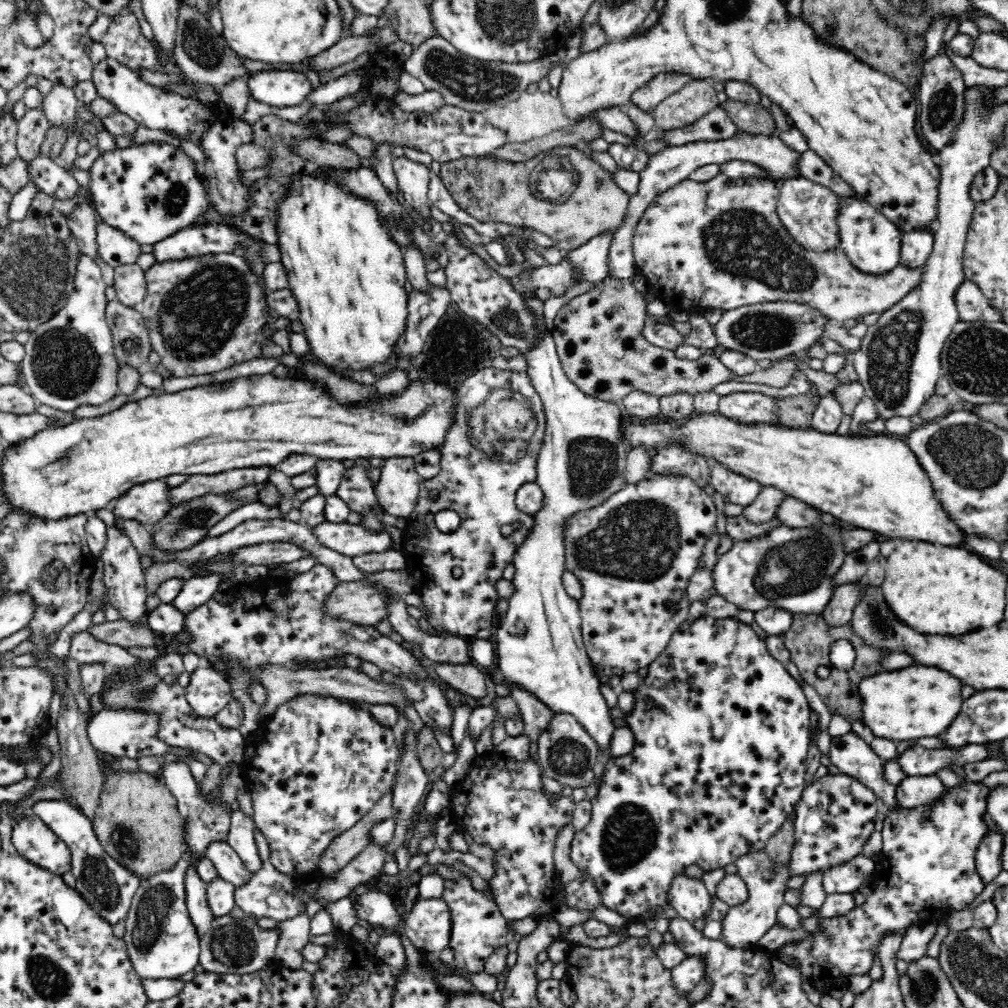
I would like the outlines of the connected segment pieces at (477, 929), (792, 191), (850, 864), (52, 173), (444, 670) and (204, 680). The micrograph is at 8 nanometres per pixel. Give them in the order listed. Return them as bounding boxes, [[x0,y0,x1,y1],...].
[[441,873,512,974],[777,176,841,252],[822,856,875,894],[26,154,83,200],[436,663,490,698],[185,665,233,718]]

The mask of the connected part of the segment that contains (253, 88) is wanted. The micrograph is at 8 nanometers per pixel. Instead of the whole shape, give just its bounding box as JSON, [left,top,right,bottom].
[247,67,315,108]

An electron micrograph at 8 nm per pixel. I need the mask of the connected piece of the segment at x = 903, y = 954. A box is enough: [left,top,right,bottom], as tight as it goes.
[897,923,937,963]

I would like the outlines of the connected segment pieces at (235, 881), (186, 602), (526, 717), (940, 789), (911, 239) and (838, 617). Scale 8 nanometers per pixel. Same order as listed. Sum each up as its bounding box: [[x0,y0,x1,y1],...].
[[204,840,253,889],[172,573,225,615],[509,687,555,740],[896,775,947,810],[900,227,934,267],[822,582,864,626]]

